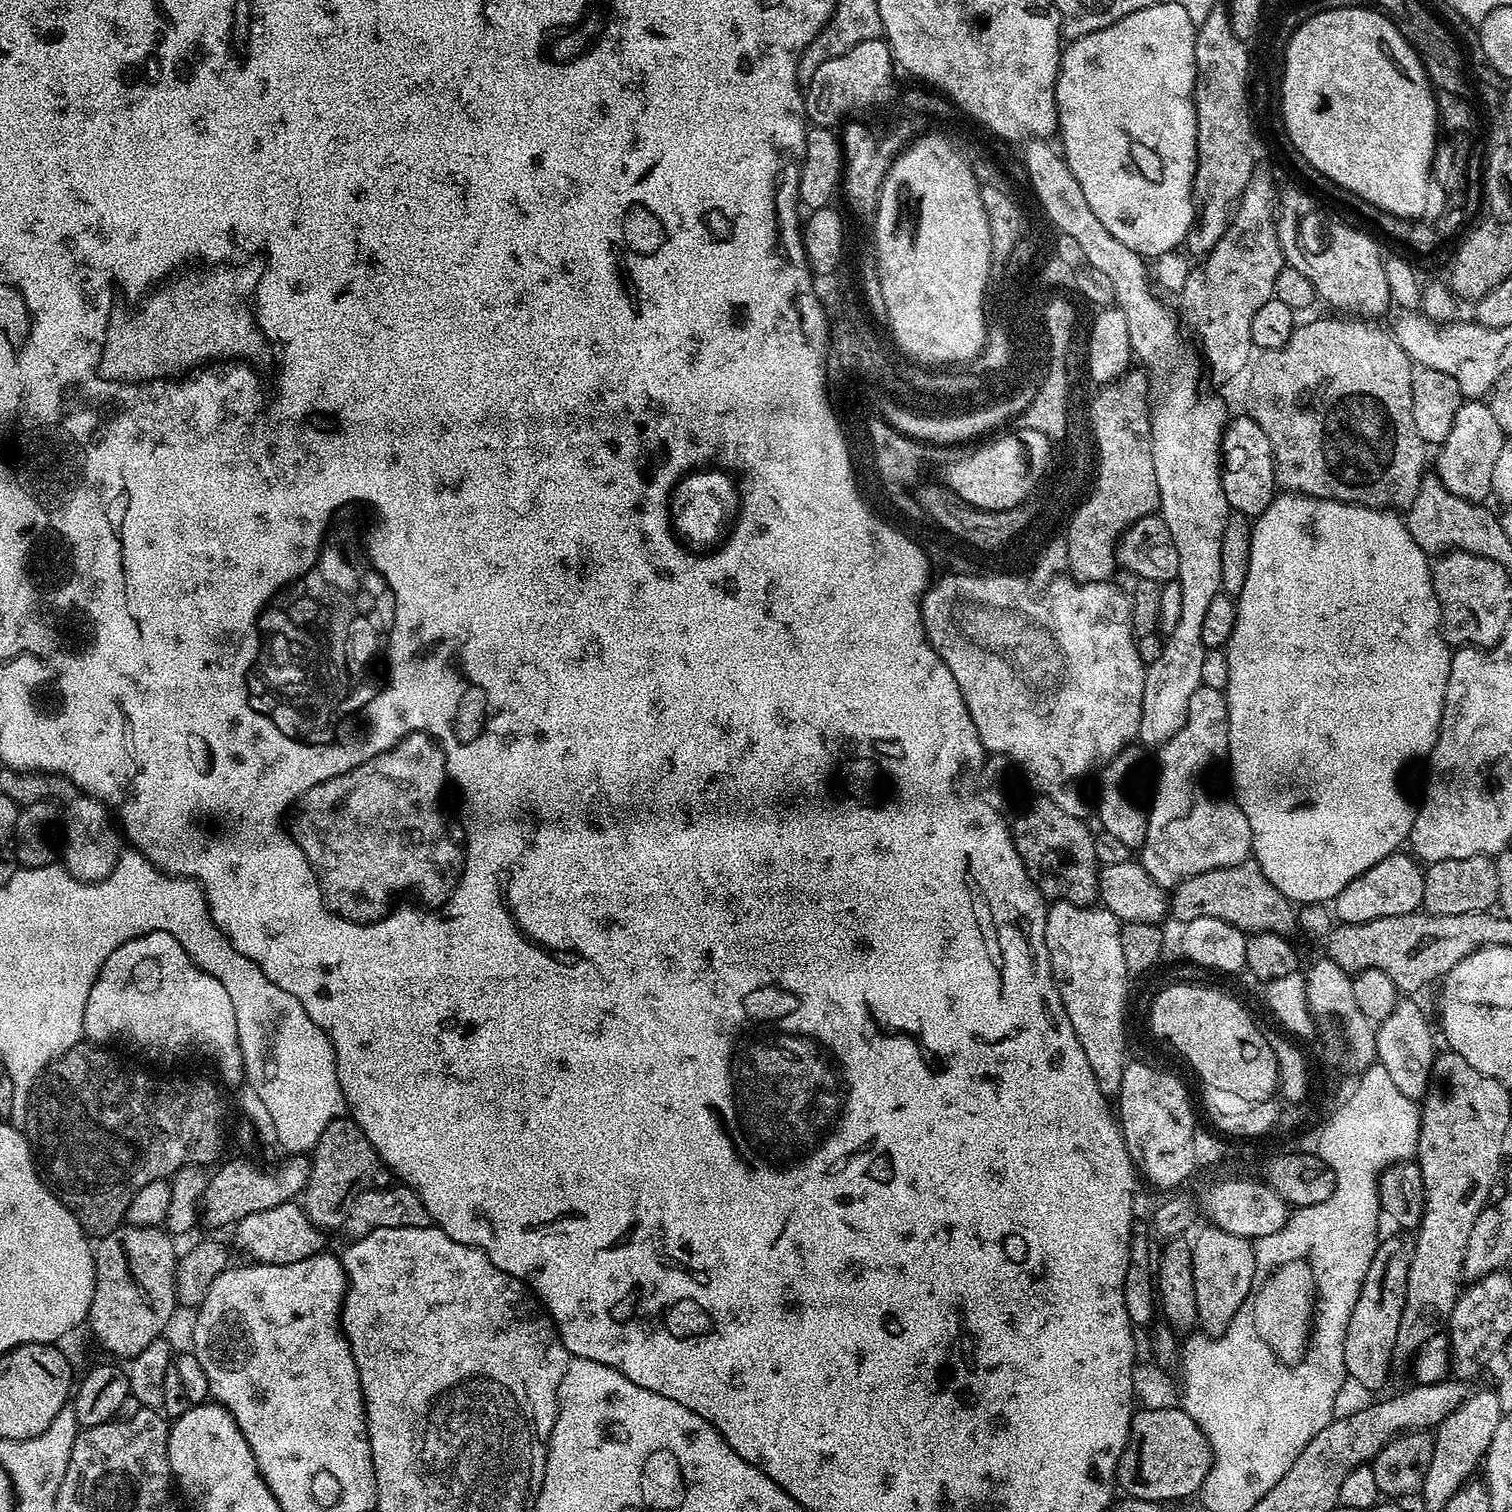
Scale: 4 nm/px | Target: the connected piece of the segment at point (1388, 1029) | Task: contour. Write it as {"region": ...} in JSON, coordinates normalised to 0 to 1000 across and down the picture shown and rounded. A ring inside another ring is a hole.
{"region":[[[927,660],[922,665],[919,673],[912,675],[910,680],[910,700],[917,705],[922,718],[930,724],[930,726],[938,728],[944,720],[944,711],[947,710],[947,680],[942,669],[936,664],[936,661]]]}

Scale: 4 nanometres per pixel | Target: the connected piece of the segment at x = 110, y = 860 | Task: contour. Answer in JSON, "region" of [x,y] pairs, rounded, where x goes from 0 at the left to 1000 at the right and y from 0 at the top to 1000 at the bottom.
{"region":[[[51,525],[48,529],[44,530],[41,534],[41,542],[42,540],[42,561],[41,558],[41,571],[44,574],[46,578],[50,582],[53,582],[57,585],[62,585],[65,582],[69,582],[75,575],[75,573],[78,573],[79,569],[79,564],[81,563],[81,553],[78,550],[77,546],[75,544],[75,540],[73,539],[73,535],[71,532],[62,528],[58,525]]]}

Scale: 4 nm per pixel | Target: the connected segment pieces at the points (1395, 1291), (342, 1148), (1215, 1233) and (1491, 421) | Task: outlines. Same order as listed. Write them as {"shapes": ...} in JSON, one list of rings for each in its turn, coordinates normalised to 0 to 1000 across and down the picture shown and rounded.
{"shapes":[[[[925,817],[915,818],[911,822],[909,832],[904,839],[899,853],[898,860],[894,867],[888,886],[888,902],[891,910],[899,913],[906,920],[911,921],[920,907],[919,896],[925,875],[929,865],[930,849],[932,845],[933,825]]],[[[232,739],[218,742],[205,763],[205,776],[200,789],[200,798],[207,811],[212,813],[227,813],[232,796],[249,782],[249,774],[252,772],[251,764]]],[[[798,811],[794,815],[792,816],[791,820],[788,821],[788,823],[788,834],[790,835],[790,859],[792,860],[792,876],[794,879],[800,884],[805,884],[813,877],[815,873],[818,872],[821,870],[821,866],[820,864],[826,862],[828,856],[828,850],[831,849],[831,826],[829,821],[824,819],[823,817],[819,817],[819,816],[811,816],[811,813],[804,811]]],[[[971,263],[968,265],[962,274],[962,282],[959,282],[959,287],[952,294],[950,302],[949,314],[959,324],[959,327],[964,327],[968,331],[981,331],[987,325],[988,316],[988,306],[991,306],[991,300],[996,292],[996,286],[991,282],[988,274],[985,274],[983,267],[979,263]]]]}

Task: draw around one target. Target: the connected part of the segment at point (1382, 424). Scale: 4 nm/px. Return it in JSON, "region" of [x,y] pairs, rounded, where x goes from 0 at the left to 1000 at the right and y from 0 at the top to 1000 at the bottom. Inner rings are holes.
{"region":[[[889,210],[892,212],[868,212],[866,214],[855,216],[854,223],[847,230],[835,231],[827,239],[825,249],[825,259],[828,261],[825,272],[828,277],[837,284],[840,290],[841,304],[844,311],[845,321],[850,325],[856,325],[861,328],[871,328],[875,331],[890,331],[892,333],[901,333],[903,336],[916,337],[929,337],[934,333],[938,325],[939,316],[942,313],[941,290],[935,284],[934,273],[934,249],[935,241],[934,237],[927,231],[927,229],[920,219],[911,217],[911,214],[902,210]]]}

